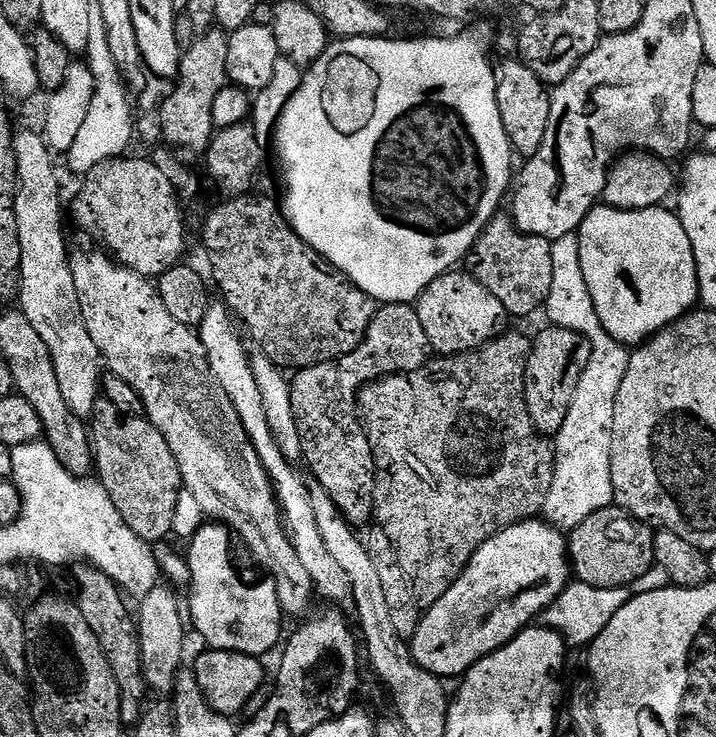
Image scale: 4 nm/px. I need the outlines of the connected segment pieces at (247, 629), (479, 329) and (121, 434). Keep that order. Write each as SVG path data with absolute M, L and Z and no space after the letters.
M206 522L198 530L198 534L194 534L191 540L187 541L186 548L188 548L188 572L192 575L192 616L190 612L190 620L196 623L196 628L200 631L200 636L205 640L209 649L217 652L241 652L247 656L254 656L257 658L264 658L264 655L275 646L276 643L279 645L280 640L280 616L282 617L282 609L280 607L280 599L276 593L276 585L272 583L271 579L264 578L261 584L256 584L251 588L250 585L244 584L242 577L236 573L236 568L232 565L232 540L234 536L231 531L225 525L219 522Z
M467 270L444 272L434 282L430 282L430 286L426 286L419 300L415 301L414 307L418 318L422 318L422 330L426 330L429 349L441 357L458 356L462 352L471 352L481 348L489 340L496 339L501 331L500 323L506 320L502 302L498 302L498 298L494 298L494 294L490 294L490 290L486 290L486 286L477 282L472 273Z
M103 398L96 401L90 417L90 439L95 475L126 526L153 546L159 545L159 540L169 539L174 508L182 491L178 462L170 450L170 442L144 416L124 416L114 402Z

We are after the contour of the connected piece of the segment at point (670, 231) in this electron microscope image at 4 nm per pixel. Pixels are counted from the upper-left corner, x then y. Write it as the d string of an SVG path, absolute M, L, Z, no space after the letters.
M597 206L580 223L578 239L582 278L586 278L586 286L602 326L618 343L625 346L645 343L668 324L693 311L700 299L694 248L690 246L690 238L686 238L686 230L679 215L666 209L661 206L641 212L623 212L620 208Z

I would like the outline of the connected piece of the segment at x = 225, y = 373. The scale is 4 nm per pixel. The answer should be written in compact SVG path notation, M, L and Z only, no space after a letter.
M223 302L209 303L206 318L202 318L198 329L200 345L208 356L208 365L216 384L230 398L238 418L248 435L248 441L254 446L262 466L268 471L268 478L276 489L276 503L280 505L280 515L284 521L284 531L288 534L288 541L294 546L294 554L298 554L298 562L302 564L306 574L310 574L312 587L328 600L333 600L333 605L344 606L352 598L352 583L346 578L346 570L334 562L330 550L326 550L326 542L322 542L322 534L318 534L318 520L314 518L314 508L310 495L309 485L304 485L304 480L295 472L293 465L284 457L282 450L274 442L270 434L270 424L266 422L266 410L262 407L262 394L258 391L258 382L254 382L252 362L249 349L244 349L236 334L234 317L227 304Z

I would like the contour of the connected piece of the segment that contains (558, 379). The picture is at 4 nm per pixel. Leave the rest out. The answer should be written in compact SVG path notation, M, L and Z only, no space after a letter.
M547 327L532 340L532 353L526 362L524 397L534 426L540 433L552 438L562 430L562 422L566 422L566 414L570 414L570 402L574 402L586 362L590 362L590 342L574 330Z

